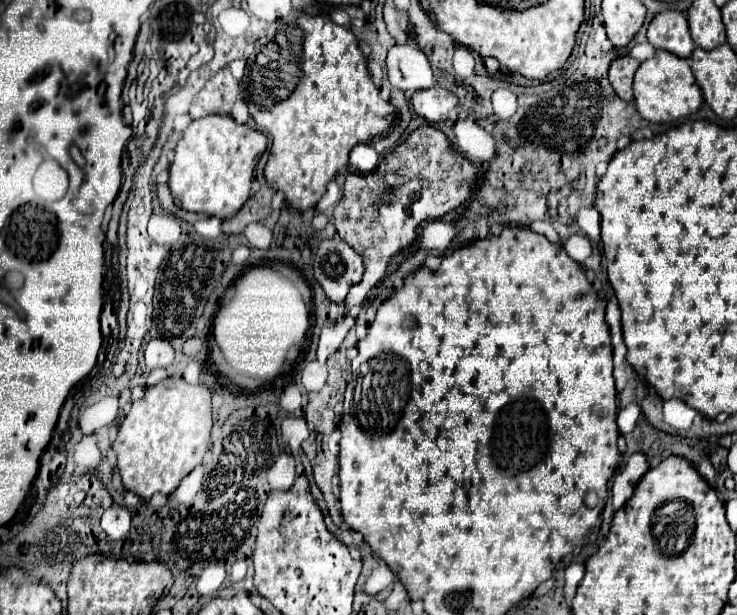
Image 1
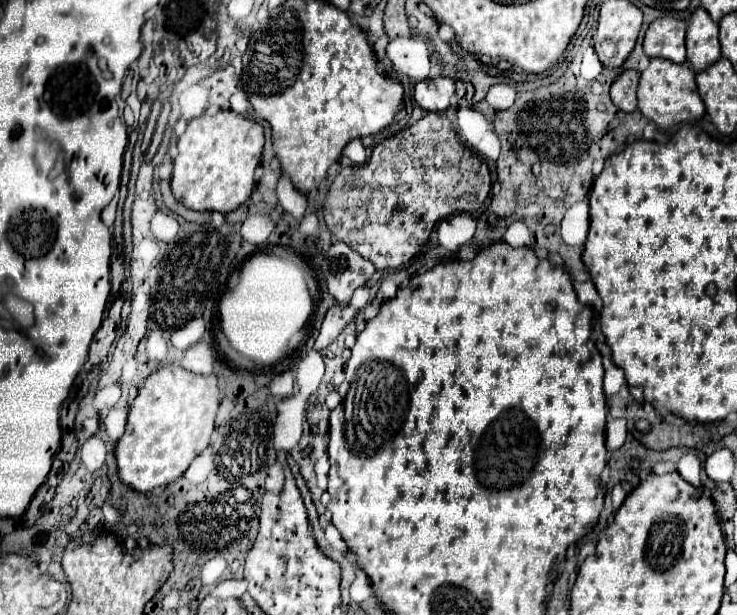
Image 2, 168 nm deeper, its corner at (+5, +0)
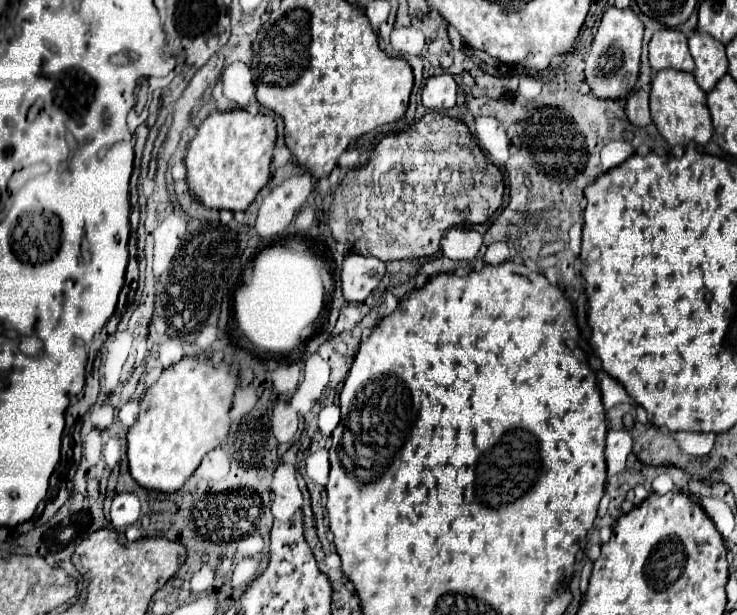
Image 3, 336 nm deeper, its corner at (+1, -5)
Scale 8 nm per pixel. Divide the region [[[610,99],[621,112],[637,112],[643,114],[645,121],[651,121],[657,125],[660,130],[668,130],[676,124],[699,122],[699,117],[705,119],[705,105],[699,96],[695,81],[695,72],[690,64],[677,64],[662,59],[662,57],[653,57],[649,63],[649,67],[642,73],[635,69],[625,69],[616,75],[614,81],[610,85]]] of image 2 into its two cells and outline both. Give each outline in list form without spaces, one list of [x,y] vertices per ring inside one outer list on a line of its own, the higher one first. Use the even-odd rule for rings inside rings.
[[[662,57],[651,58],[649,67],[640,72],[636,97],[637,113],[643,114],[645,121],[655,123],[662,131],[676,124],[699,122],[699,117],[705,119],[705,105],[697,90],[695,72],[688,63],[677,64]]]
[[[625,69],[619,72],[614,81],[612,81],[610,99],[621,112],[637,112],[636,90],[639,79],[639,70]]]

